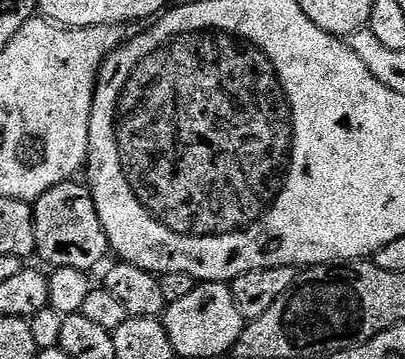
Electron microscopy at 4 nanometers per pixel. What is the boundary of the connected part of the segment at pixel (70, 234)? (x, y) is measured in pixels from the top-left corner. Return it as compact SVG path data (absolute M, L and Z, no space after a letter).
M68 181L46 191L34 200L35 250L51 269L69 269L93 272L95 266L109 255L107 234L101 225L101 217L95 208L90 190L82 182Z

